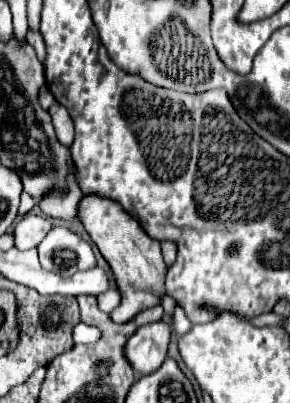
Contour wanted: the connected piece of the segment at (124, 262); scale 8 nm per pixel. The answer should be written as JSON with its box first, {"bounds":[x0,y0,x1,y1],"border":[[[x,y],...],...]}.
{"bounds":[77,195,165,323],"border":[[[83,195],[79,201],[77,217],[99,247],[101,255],[109,261],[117,287],[121,291],[121,305],[111,313],[115,323],[125,323],[133,319],[139,311],[149,309],[159,303],[161,293],[165,293],[165,261],[161,257],[159,241],[149,239],[141,229],[137,219],[133,219],[117,201],[101,195]]]}

